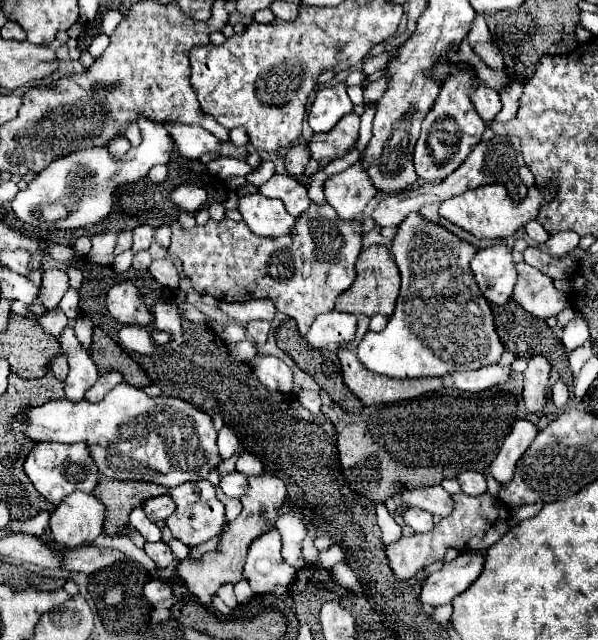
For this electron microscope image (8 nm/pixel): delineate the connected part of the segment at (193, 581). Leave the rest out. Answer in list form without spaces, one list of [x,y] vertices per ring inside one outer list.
[[[261,475],[261,477],[249,477],[249,491],[241,497],[243,513],[227,525],[227,531],[221,535],[221,545],[215,553],[205,553],[199,561],[185,559],[175,567],[175,575],[179,575],[187,589],[205,605],[209,607],[211,599],[215,597],[217,589],[223,583],[239,583],[243,573],[243,563],[247,549],[255,537],[259,537],[263,531],[269,531],[277,517],[277,507],[285,499],[285,483],[273,475]]]

